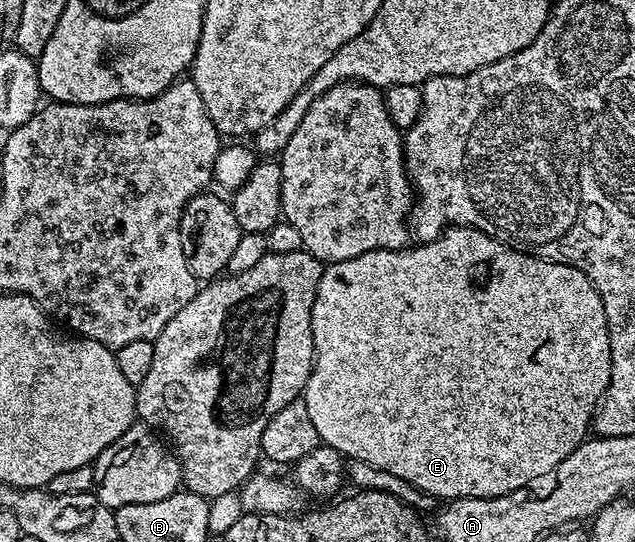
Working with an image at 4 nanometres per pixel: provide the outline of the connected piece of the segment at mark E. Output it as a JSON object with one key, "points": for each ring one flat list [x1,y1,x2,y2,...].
{"points":[[449,226,438,236,420,241,418,244,420,246,411,244,402,250,370,250,353,260,341,260,324,265,323,275,317,284,317,296,313,300,311,309,315,363,303,389,301,401,305,404,305,408,309,408,309,416,313,419,313,428,317,428,320,443,331,446,338,454,343,455,344,459,364,461,373,468,385,469,386,472,391,472,393,475,401,477,402,480,409,481,421,492,432,494,438,500,505,496,509,492,529,484,529,480,537,480,537,476,545,476,545,472,557,468,557,464,561,464,561,460,565,460,565,456,569,456,569,452,573,452,588,437,593,426,596,409,611,383,611,341,605,320,605,304,601,300,597,288,593,288,593,284,585,276,585,272,567,266,563,262,553,262,545,258,536,258,533,254,524,254,523,251,515,250,513,247,505,245,504,242,498,242,496,238,485,232,474,230,472,226]]}

